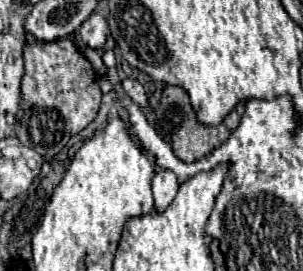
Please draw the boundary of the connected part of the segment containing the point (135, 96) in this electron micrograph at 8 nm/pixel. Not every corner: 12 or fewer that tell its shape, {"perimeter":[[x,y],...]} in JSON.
{"perimeter":[[122,80],[122,88],[134,104],[148,106],[146,88],[138,80]]}

